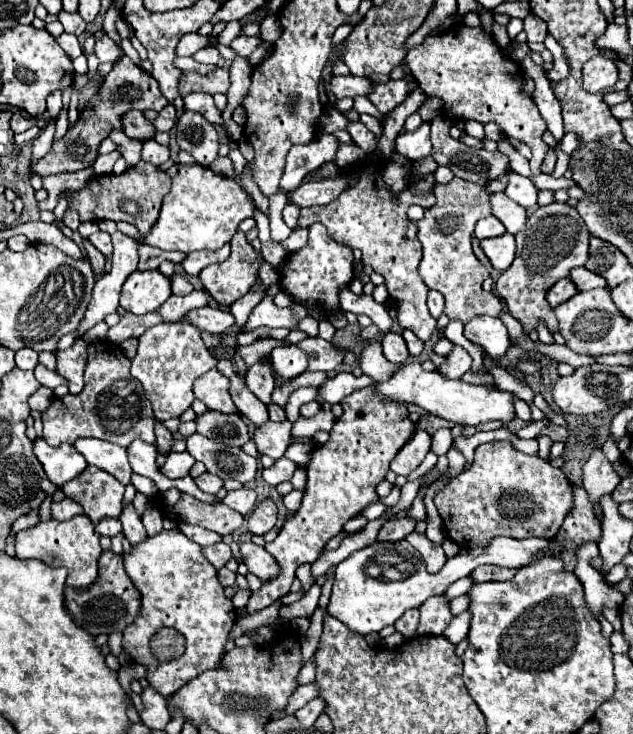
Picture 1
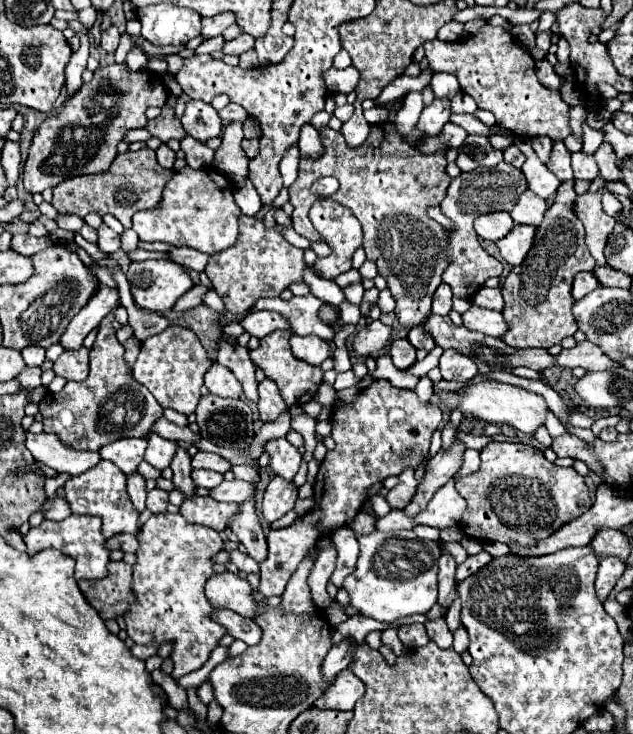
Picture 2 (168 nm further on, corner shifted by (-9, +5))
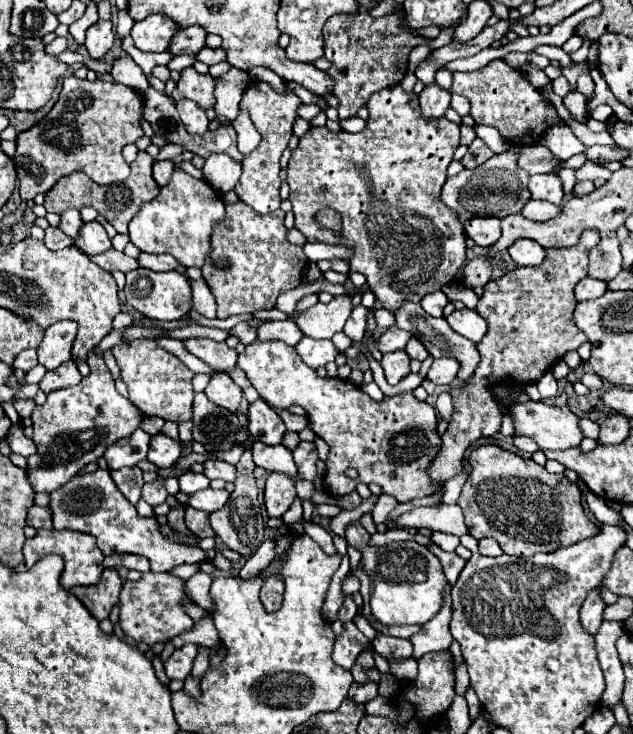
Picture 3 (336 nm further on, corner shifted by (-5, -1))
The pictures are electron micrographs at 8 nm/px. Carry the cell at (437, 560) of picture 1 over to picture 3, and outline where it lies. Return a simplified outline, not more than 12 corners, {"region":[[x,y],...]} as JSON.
{"region":[[451,585],[443,607],[411,637],[413,657],[449,649]]}

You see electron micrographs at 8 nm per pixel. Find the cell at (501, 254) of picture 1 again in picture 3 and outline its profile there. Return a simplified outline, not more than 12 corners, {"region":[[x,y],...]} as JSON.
{"region":[[517,239],[507,253],[523,265],[539,265],[545,249],[531,239]]}

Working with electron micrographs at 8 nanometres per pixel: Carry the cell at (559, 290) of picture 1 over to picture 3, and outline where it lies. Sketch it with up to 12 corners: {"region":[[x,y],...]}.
{"region":[[585,277],[575,285],[577,301],[595,299],[607,283]]}

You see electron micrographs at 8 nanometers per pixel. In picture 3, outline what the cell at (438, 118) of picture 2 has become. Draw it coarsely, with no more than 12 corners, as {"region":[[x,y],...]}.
{"region":[[437,83],[419,95],[423,119],[445,117],[451,93]]}

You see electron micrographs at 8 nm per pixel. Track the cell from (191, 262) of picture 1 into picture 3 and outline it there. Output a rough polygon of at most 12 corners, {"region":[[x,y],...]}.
{"region":[[141,253],[139,265],[153,271],[181,271],[169,253]]}

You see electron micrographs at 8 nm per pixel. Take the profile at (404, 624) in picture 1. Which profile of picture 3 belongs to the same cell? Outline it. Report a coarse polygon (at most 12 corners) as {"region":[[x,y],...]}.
{"region":[[379,633],[373,649],[383,657],[411,657],[411,639]]}

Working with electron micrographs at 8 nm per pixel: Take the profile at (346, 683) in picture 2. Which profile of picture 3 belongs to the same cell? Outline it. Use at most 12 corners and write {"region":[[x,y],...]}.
{"region":[[353,683],[347,699],[367,703],[375,699],[377,683]]}

